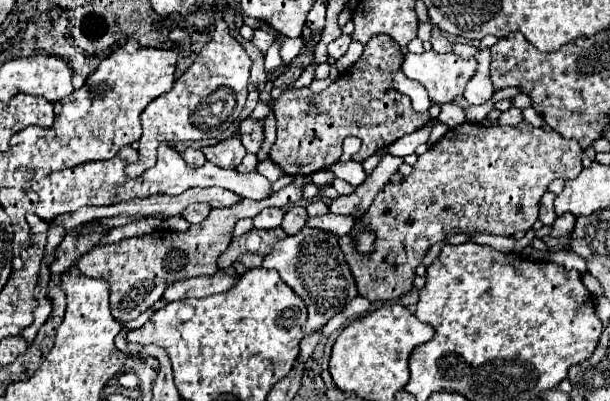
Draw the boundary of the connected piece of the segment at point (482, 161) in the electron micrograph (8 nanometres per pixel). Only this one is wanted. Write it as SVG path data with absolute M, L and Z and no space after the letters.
M527 121L519 127L487 127L479 123L463 123L451 129L445 133L445 137L431 145L427 153L419 155L411 175L403 177L403 181L397 185L389 181L377 193L375 201L363 217L363 223L377 235L375 251L371 255L357 255L351 233L339 239L359 295L369 301L389 301L405 295L413 287L415 269L427 249L451 233L469 235L473 231L485 231L493 235L513 235L517 231L529 231L537 221L539 199L547 191L547 185L553 179L575 179L581 173L581 153L583 149L575 139L565 139L557 131L533 127Z

